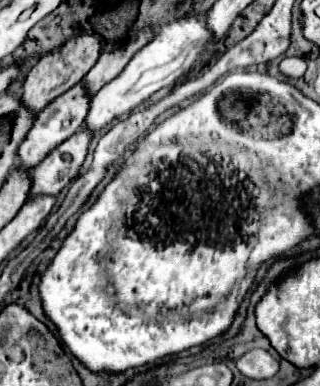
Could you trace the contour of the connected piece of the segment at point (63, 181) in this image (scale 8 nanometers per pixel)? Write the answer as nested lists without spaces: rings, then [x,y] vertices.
[[[79,130],[69,140],[59,144],[31,174],[29,196],[57,196],[69,186],[85,160],[87,146],[91,142],[85,130]]]

